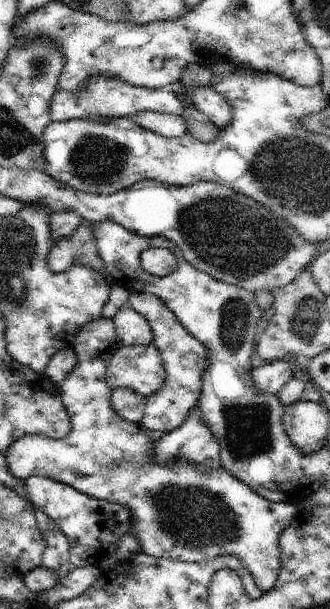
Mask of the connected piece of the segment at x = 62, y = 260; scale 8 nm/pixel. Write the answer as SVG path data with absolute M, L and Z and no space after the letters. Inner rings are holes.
M85 220L70 238L56 242L47 258L48 268L53 273L61 273L67 271L73 264L83 264L100 272L112 287L113 278L106 272L96 250L92 224Z

